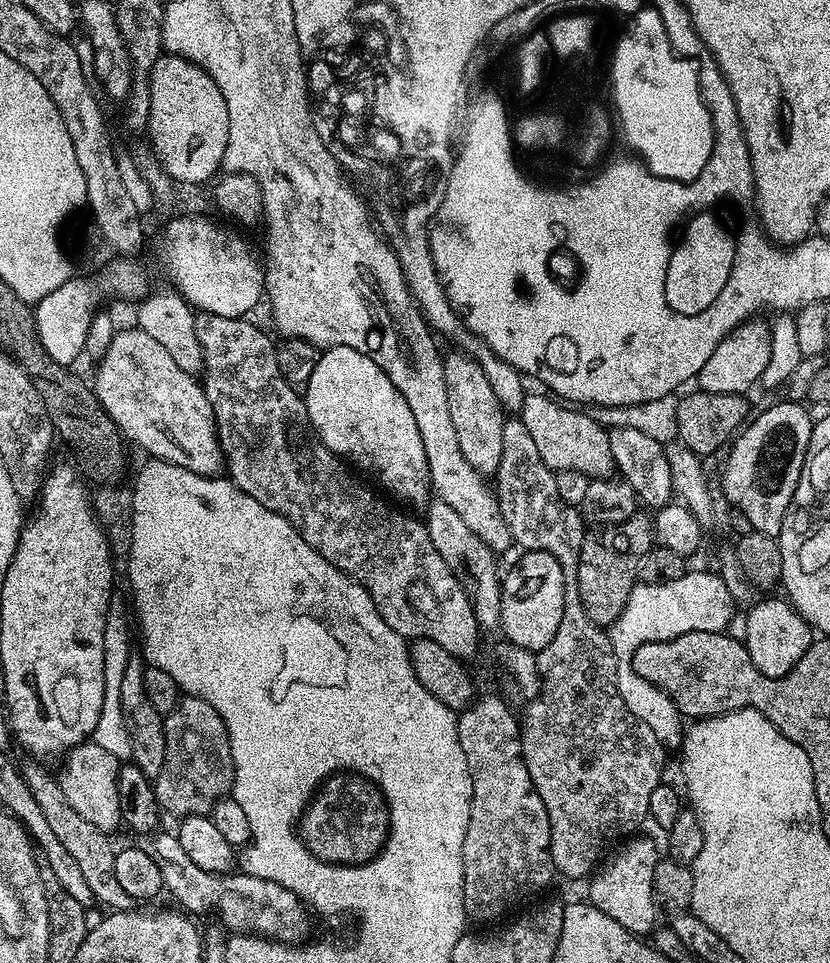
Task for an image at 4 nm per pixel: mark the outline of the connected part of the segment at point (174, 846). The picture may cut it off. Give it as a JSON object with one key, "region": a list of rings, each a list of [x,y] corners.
{"region":[[[160,831],[145,835],[142,846],[146,854],[154,858],[158,871],[162,873],[164,892],[172,895],[177,900],[175,903],[185,913],[217,912],[220,915],[219,923],[236,934],[252,933],[281,942],[300,942],[307,937],[304,935],[308,932],[309,909],[299,896],[286,890],[286,886],[266,878],[247,876],[241,871],[237,871],[236,876],[207,873],[186,856],[176,834]]]}

